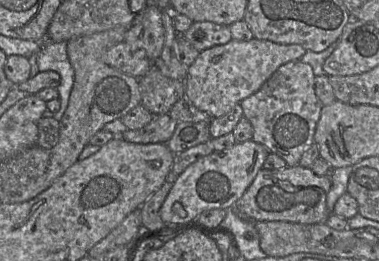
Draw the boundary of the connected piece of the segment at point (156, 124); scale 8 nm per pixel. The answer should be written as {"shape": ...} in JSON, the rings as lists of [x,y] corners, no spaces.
{"shape":[[[169,114],[154,115],[152,121],[149,124],[147,124],[145,127],[141,129],[137,129],[137,130],[128,129],[127,131],[123,132],[121,135],[116,136],[116,137],[121,137],[125,141],[136,143],[136,144],[153,144],[153,143],[166,144],[169,141],[169,139],[172,137],[177,124],[178,122],[175,119],[173,119]]]}

